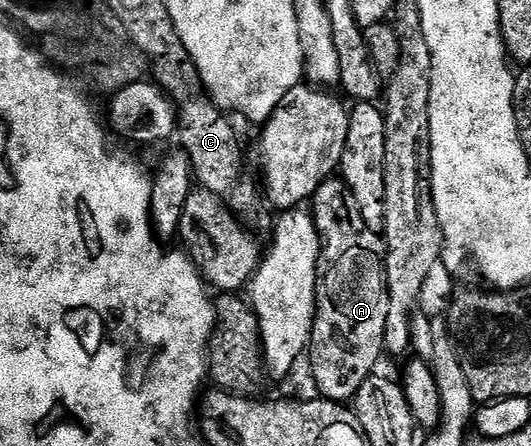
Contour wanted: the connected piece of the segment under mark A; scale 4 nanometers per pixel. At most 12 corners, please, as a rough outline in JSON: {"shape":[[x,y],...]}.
{"shape":[[341,178],[322,236],[310,372],[353,401],[384,356],[385,239]]}

